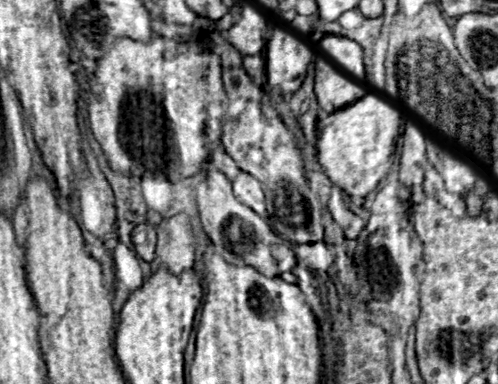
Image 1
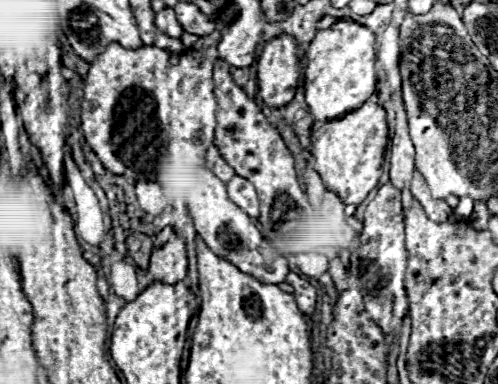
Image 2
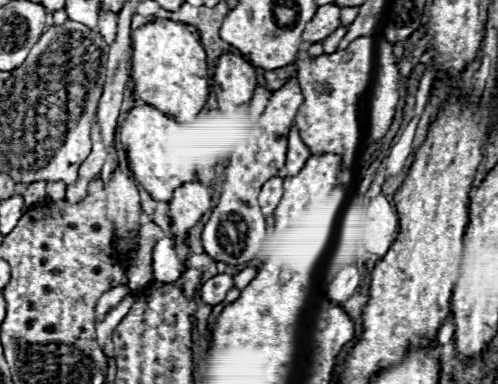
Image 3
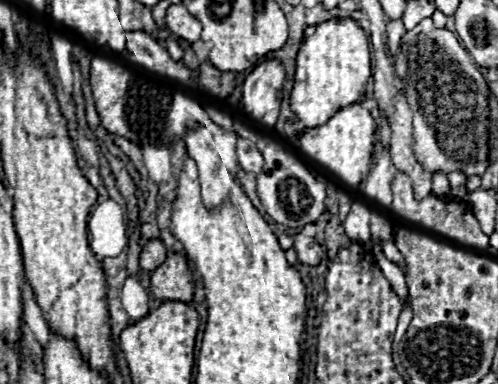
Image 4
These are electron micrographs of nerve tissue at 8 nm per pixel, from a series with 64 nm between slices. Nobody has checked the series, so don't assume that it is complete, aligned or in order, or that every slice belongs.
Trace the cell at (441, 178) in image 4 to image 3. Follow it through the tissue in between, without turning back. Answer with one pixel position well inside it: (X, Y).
(56, 191)

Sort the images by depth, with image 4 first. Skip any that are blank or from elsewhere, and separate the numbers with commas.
4, 3, 2, 1

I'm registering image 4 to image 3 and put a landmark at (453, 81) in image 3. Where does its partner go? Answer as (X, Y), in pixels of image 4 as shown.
(38, 78)

